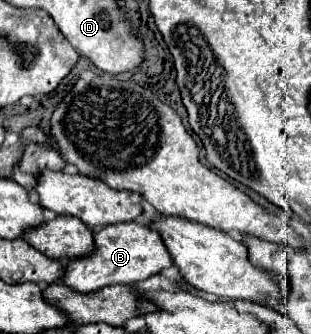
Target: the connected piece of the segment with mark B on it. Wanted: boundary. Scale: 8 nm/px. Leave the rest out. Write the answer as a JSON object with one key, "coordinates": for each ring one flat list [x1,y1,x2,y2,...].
{"coordinates":[[122,222,114,226,104,226,94,232,94,250,86,256,66,260,66,276,62,284,78,292,100,290,110,284,134,284,158,274,162,268,172,266,172,258,156,230,140,222]]}

